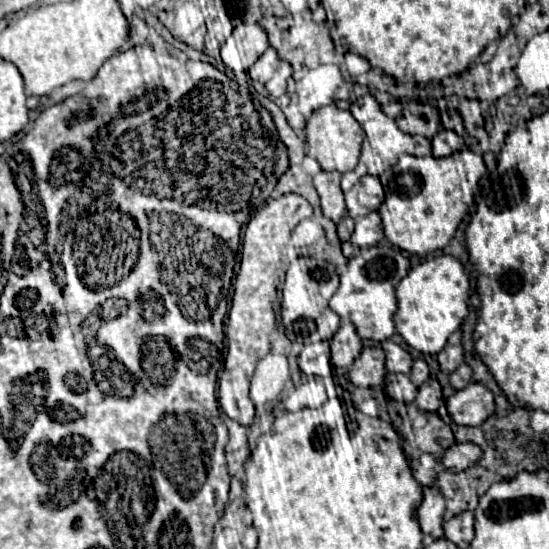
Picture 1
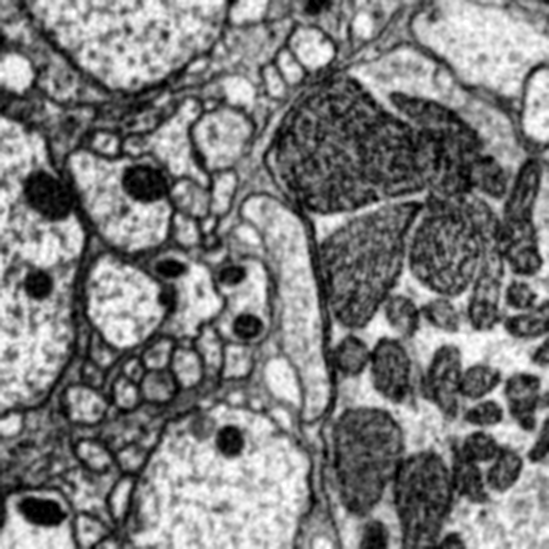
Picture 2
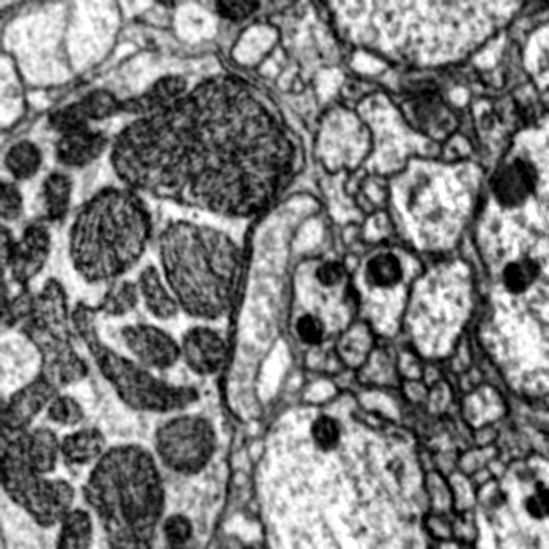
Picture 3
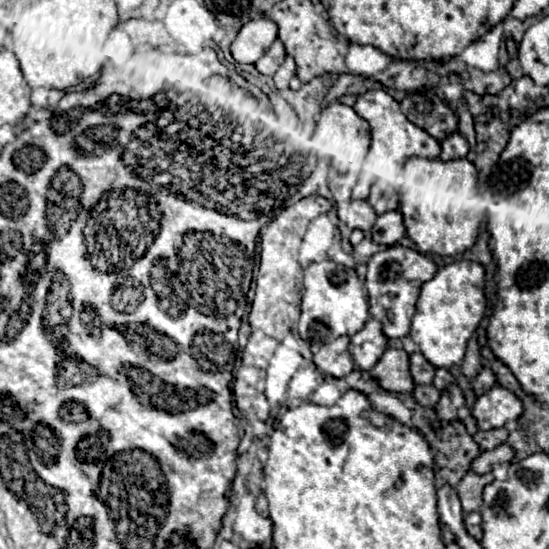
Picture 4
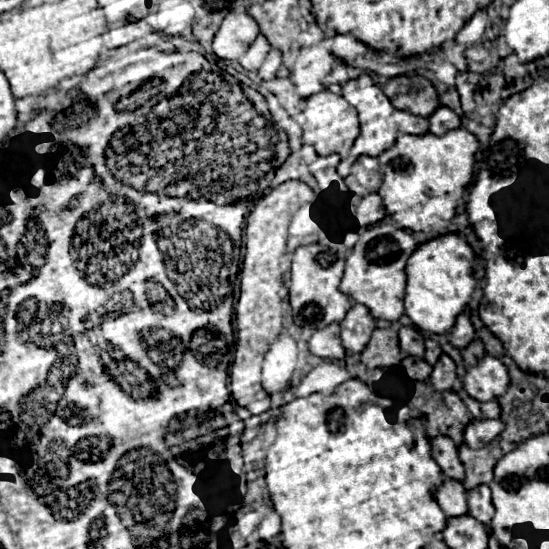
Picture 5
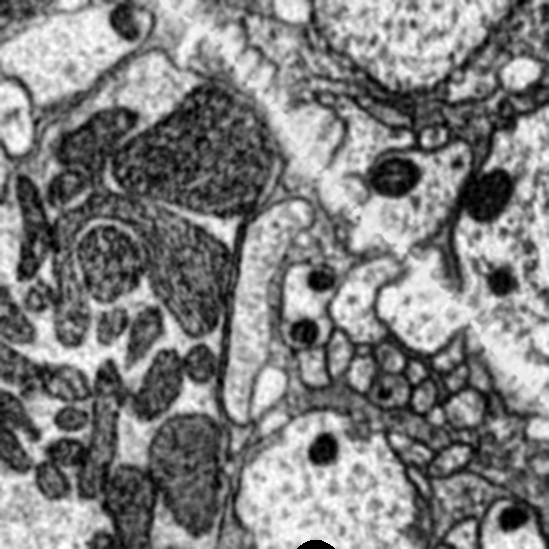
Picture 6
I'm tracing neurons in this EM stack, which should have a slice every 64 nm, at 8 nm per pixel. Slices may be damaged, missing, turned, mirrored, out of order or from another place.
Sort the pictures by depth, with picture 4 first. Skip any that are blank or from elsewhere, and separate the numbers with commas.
4, 3, 5, 1, 2, 6

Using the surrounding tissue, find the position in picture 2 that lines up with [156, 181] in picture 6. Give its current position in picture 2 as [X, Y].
[398, 175]

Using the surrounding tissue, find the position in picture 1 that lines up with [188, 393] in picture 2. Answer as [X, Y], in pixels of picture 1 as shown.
[360, 393]

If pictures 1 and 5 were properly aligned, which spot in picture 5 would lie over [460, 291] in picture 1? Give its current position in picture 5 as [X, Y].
[462, 266]

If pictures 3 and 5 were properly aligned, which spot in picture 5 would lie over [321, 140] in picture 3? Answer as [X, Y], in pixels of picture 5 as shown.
[313, 125]

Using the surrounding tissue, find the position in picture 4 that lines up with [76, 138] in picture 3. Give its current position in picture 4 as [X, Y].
[82, 140]

